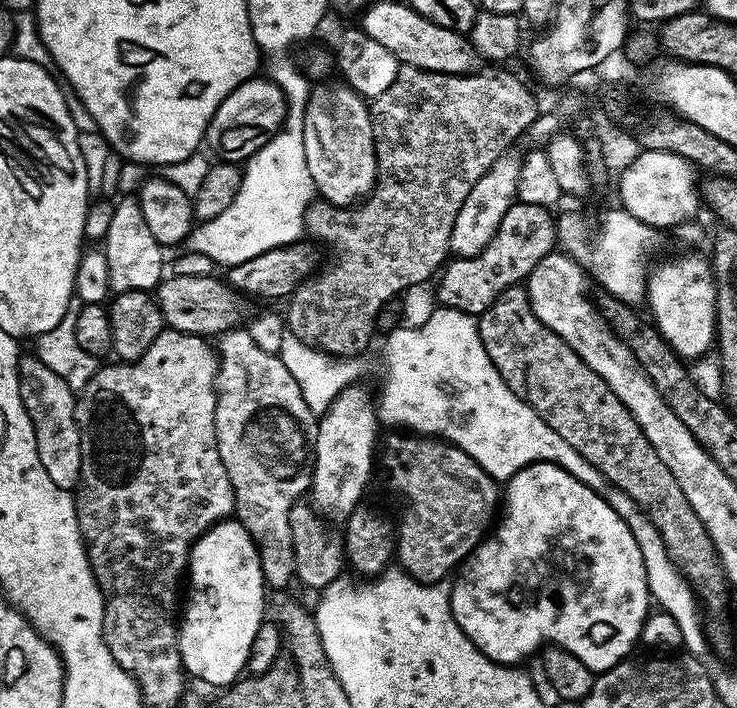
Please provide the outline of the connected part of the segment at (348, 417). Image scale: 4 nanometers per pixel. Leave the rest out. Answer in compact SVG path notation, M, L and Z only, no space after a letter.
M360 386L345 389L319 417L314 429L310 500L321 513L328 512L329 521L347 521L348 515L363 501L360 499L364 496L364 487L372 476L372 455L378 452L376 428L373 397L368 397Z

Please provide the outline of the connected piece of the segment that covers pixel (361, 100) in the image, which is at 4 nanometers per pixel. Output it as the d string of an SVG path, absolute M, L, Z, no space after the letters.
M317 83L308 93L308 111L304 114L306 166L310 166L310 178L314 178L314 186L323 199L329 204L352 206L363 200L376 184L376 143L372 114L365 97L358 95L347 84L324 83Z

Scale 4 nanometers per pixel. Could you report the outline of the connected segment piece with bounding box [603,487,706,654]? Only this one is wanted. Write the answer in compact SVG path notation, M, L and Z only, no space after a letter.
M609 487L607 491L603 493L604 500L624 519L642 550L649 597L655 603L656 600L660 603L657 604L659 611L670 613L674 622L678 622L678 630L682 630L684 639L683 647L689 653L700 654L700 651L706 648L706 628L700 625L702 608L696 593L692 590L692 585L676 568L675 562L668 556L668 547L662 542L658 530L649 522L648 515L641 510L640 505L634 502L634 498L630 498L630 494L626 494L621 488Z

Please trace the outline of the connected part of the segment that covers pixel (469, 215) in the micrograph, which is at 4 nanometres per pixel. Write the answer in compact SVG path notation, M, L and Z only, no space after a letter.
M505 154L490 166L488 173L466 194L466 202L462 202L462 210L458 210L458 218L454 218L454 230L450 234L450 252L453 257L476 256L494 238L502 218L506 218L506 210L517 203L520 187L522 160L518 155Z

